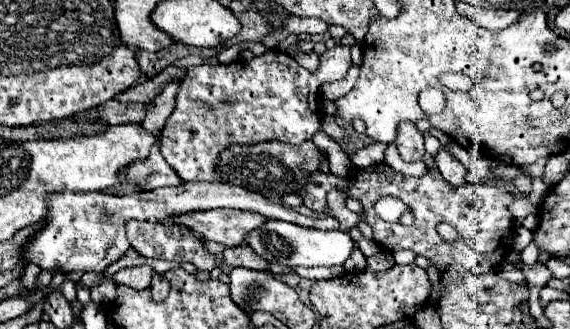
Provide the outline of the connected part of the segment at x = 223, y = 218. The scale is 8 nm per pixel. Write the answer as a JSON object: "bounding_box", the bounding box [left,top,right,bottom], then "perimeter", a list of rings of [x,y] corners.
{"bounding_box":[171,210,265,246],"perimeter":[[[205,210],[205,212],[189,212],[183,216],[171,216],[175,224],[183,224],[193,232],[199,232],[205,240],[213,240],[225,246],[245,244],[247,232],[259,228],[265,222],[261,214],[247,210]]]}

